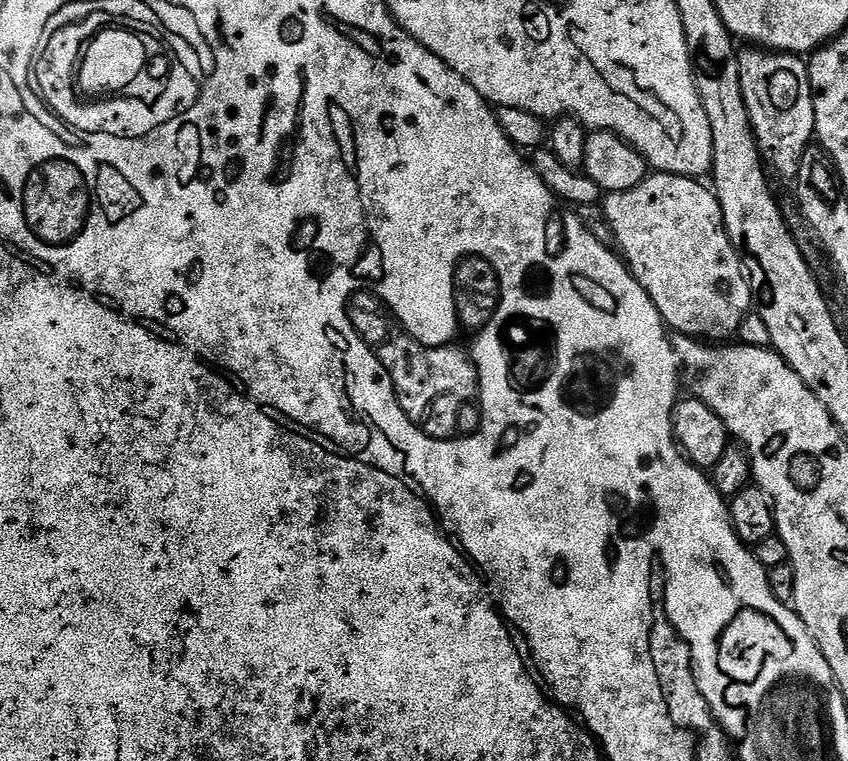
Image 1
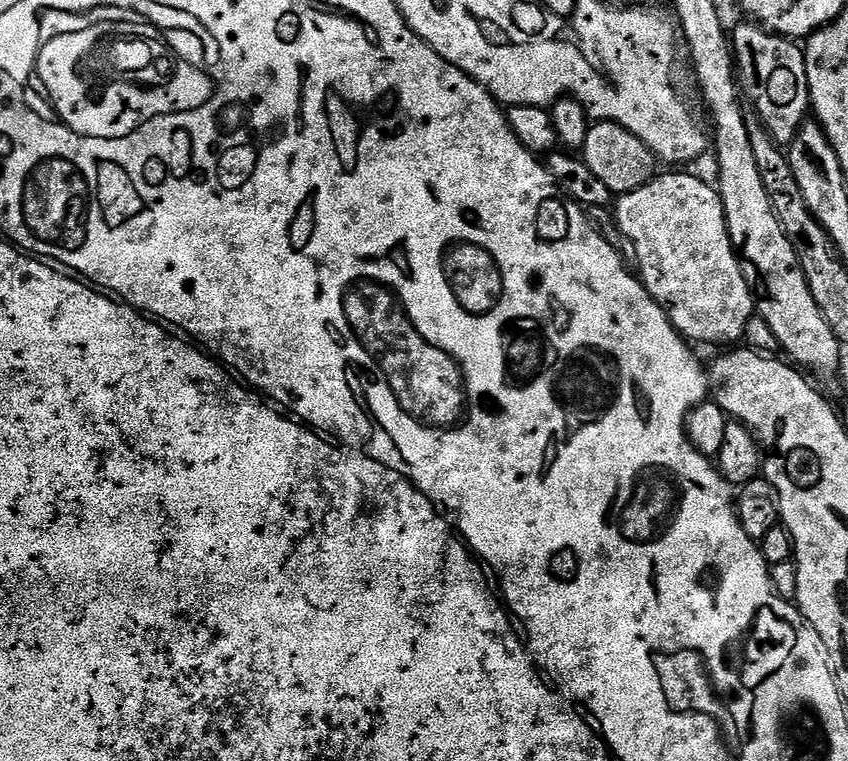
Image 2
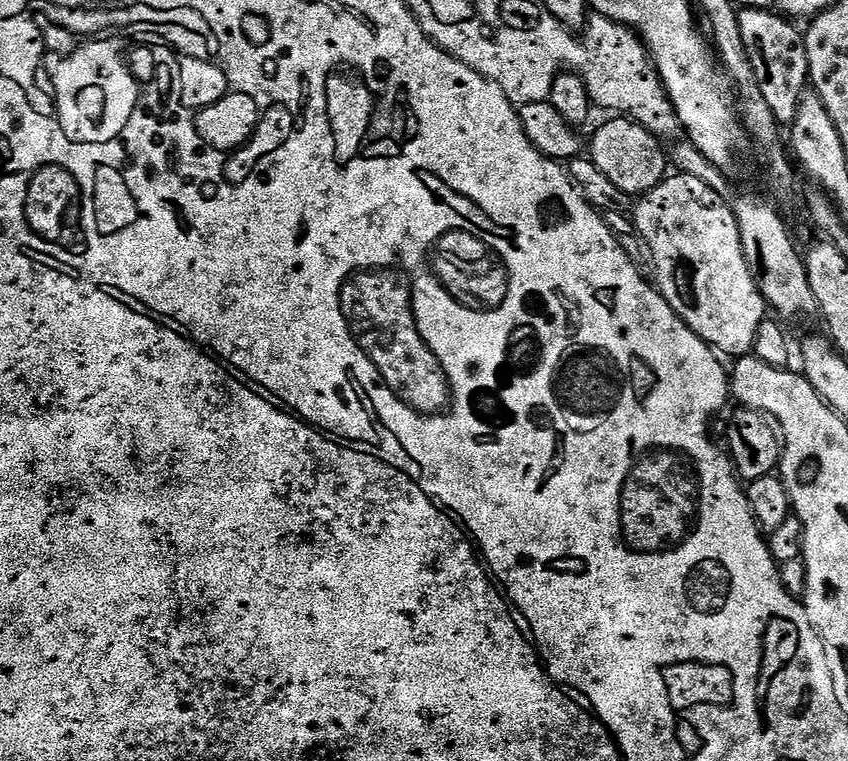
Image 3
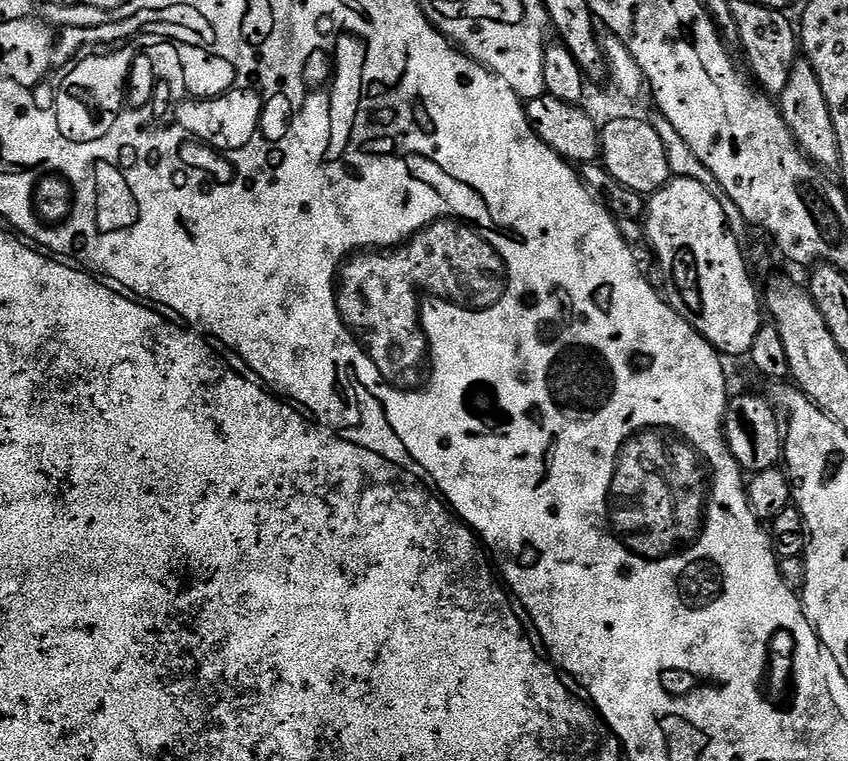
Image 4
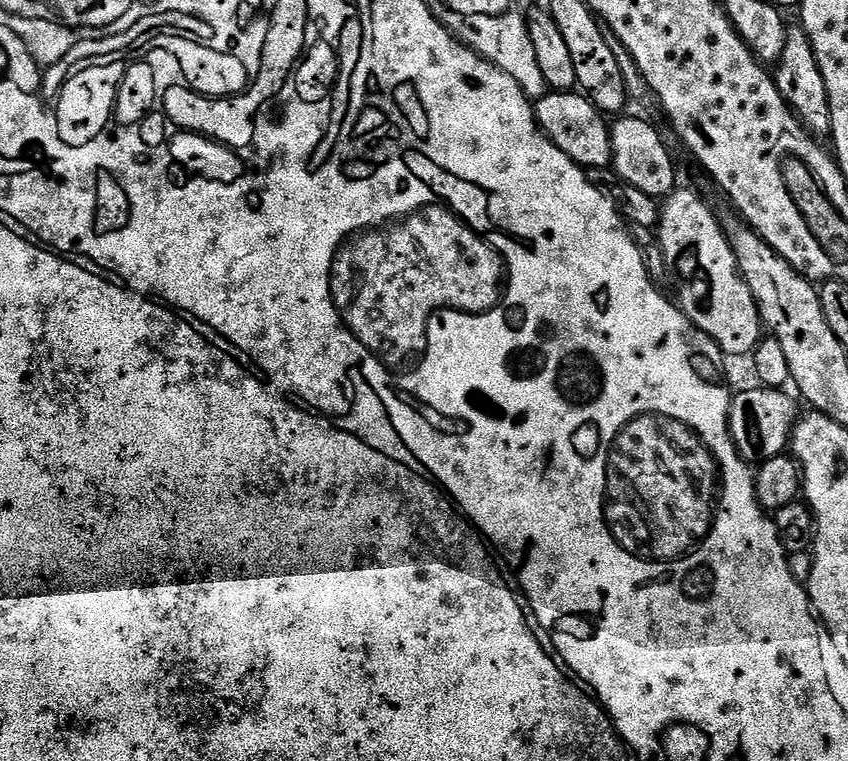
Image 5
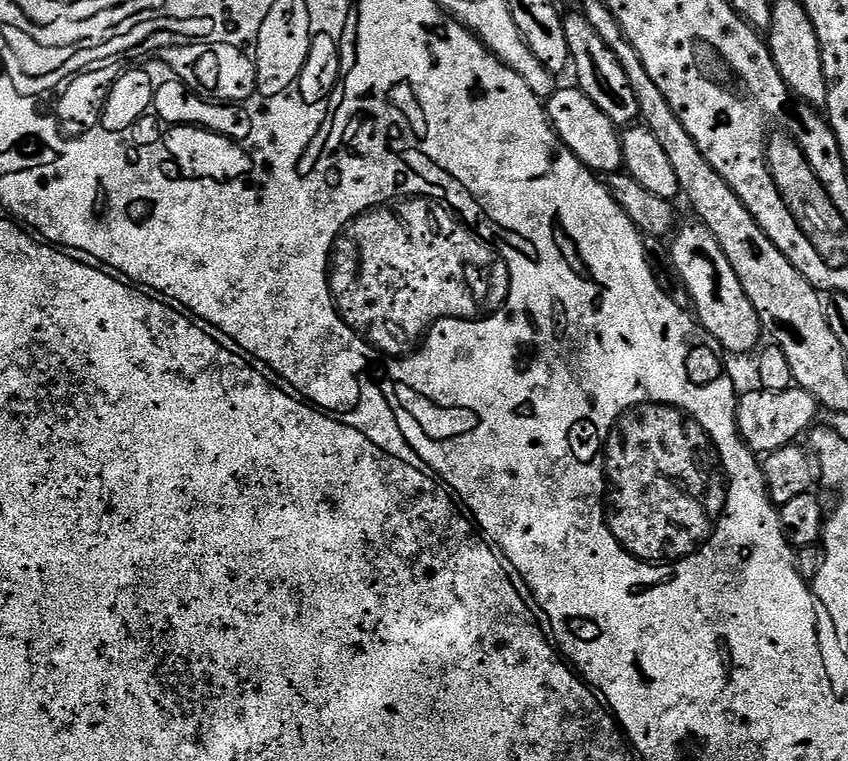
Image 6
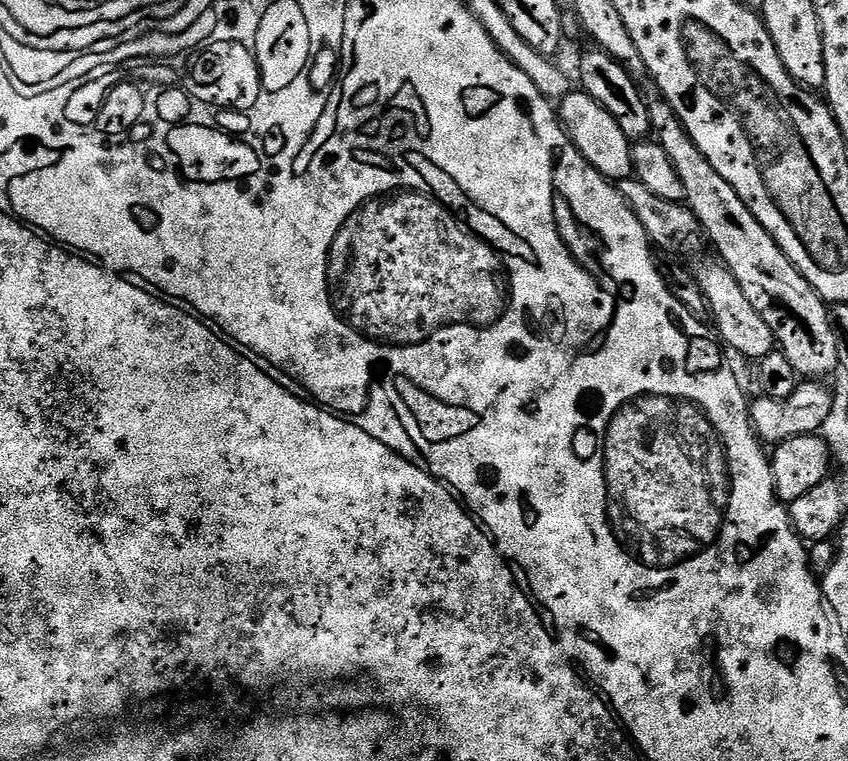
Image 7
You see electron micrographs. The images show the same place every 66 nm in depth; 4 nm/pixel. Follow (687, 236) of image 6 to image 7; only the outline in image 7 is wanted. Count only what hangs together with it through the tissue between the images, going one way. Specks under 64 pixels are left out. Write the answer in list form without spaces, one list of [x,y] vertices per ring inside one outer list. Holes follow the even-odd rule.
[[[711,259],[694,268],[694,275],[704,295],[707,311],[709,313],[712,311],[712,316],[716,319],[715,327],[718,329],[719,339],[729,349],[732,347],[738,355],[745,356],[746,359],[753,360],[753,362],[759,362],[765,356],[769,356],[777,347],[774,334],[770,330],[770,326],[766,326],[766,322],[762,322],[758,310],[754,310],[754,306],[750,306],[746,294],[742,294],[742,286],[738,286],[732,271],[719,259]]]

